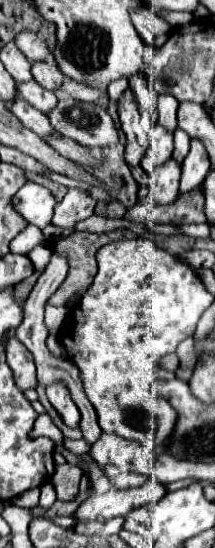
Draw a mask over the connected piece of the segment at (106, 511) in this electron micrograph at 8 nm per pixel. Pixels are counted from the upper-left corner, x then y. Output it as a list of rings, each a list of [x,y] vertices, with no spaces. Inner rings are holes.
[[[149,477],[141,487],[135,489],[111,489],[103,495],[93,495],[87,501],[81,503],[75,517],[77,521],[93,521],[93,519],[113,519],[119,515],[127,515],[129,511],[143,507],[153,501],[161,501],[167,493],[165,485],[155,481],[155,477]]]

